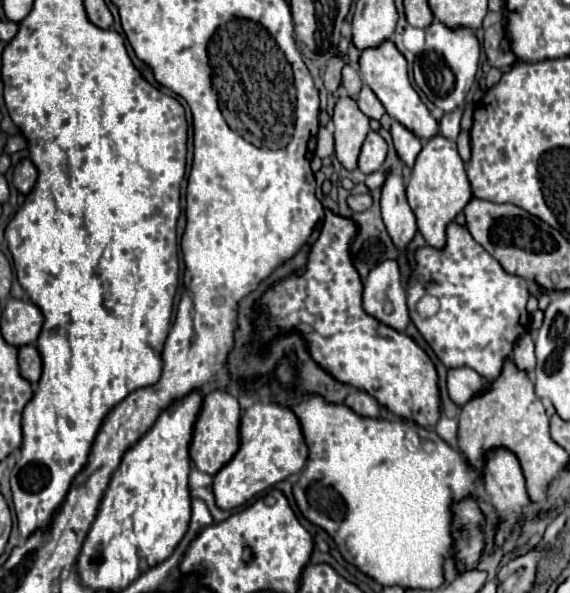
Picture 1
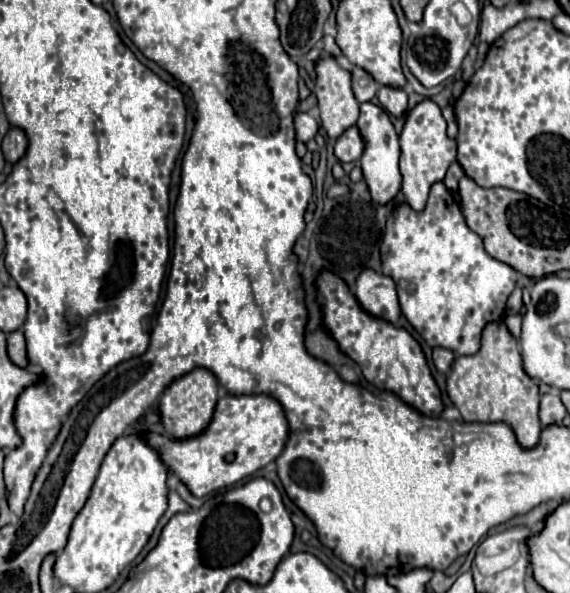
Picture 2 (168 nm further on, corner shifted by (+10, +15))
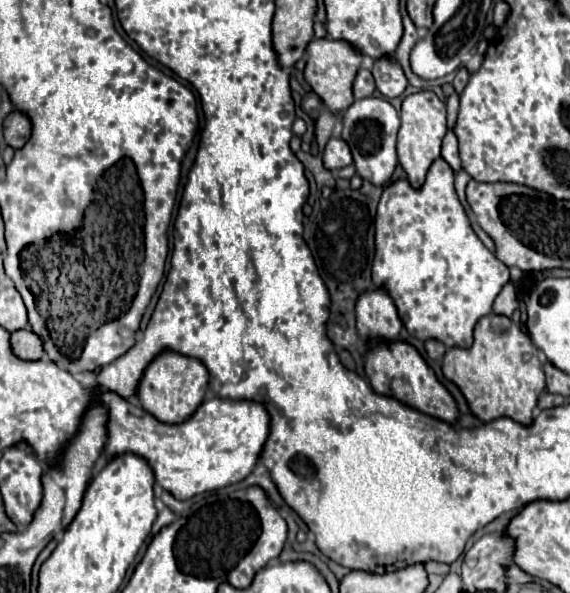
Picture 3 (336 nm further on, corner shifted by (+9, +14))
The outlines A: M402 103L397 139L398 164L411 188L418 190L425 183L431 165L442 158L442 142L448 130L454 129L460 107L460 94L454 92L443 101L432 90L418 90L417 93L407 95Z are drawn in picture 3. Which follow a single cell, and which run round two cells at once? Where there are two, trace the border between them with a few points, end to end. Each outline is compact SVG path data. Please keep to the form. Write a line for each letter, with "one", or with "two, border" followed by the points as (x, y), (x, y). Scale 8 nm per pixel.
A: two, border (445, 101), (445, 121), (448, 129)

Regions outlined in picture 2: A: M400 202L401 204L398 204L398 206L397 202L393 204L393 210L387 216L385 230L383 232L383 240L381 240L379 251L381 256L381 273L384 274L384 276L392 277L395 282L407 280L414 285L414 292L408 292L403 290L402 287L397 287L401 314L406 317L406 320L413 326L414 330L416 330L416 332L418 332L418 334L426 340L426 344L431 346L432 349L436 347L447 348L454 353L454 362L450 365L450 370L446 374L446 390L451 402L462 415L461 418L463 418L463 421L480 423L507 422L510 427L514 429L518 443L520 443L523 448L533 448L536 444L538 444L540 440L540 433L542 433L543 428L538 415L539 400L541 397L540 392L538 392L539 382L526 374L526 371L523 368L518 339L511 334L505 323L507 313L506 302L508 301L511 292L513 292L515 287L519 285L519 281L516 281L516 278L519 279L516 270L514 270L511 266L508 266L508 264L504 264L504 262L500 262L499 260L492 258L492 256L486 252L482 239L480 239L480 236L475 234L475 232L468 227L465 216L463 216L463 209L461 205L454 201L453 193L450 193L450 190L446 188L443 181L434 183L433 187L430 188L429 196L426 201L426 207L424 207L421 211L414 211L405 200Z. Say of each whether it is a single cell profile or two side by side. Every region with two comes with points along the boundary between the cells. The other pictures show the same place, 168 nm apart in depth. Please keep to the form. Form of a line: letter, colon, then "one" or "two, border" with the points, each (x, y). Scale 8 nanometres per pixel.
A: two, border (504, 319), (490, 321), (481, 330), (480, 345), (474, 353), (455, 355)

